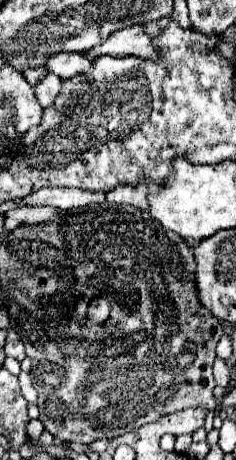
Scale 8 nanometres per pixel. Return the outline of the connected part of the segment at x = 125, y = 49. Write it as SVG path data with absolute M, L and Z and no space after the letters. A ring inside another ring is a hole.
M128 26L116 30L104 44L98 44L86 52L86 58L96 58L102 54L110 54L116 58L124 56L138 56L158 60L158 50L152 46L152 38L144 32L144 26Z

